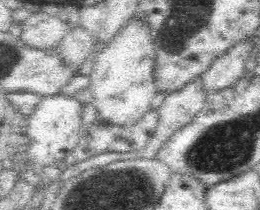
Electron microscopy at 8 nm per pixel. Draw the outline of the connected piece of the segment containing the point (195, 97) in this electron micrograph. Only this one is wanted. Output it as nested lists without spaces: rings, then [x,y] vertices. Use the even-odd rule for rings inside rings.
[[[199,79],[196,82],[186,85],[182,91],[176,91],[172,95],[161,97],[156,103],[157,126],[152,132],[151,138],[147,141],[148,148],[146,153],[153,156],[154,150],[159,150],[169,139],[170,136],[178,131],[178,128],[190,123],[190,120],[202,109],[206,95],[199,90]]]

